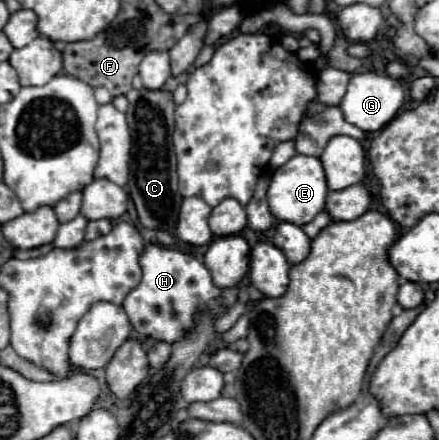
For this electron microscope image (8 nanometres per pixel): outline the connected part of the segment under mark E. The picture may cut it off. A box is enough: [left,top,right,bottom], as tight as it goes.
[268,155,328,227]

